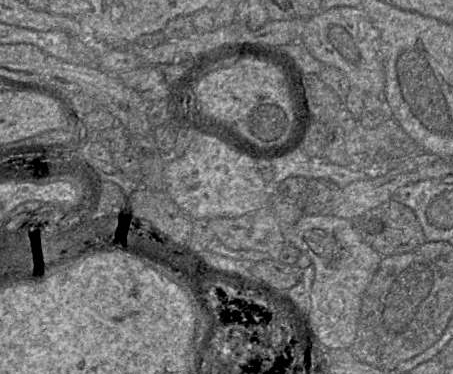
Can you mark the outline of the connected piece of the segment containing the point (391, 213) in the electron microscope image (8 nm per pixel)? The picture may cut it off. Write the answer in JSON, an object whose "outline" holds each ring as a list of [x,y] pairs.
{"outline":[[[393,198],[353,218],[351,223],[361,238],[382,257],[415,251],[426,242],[422,226],[413,210]]]}

